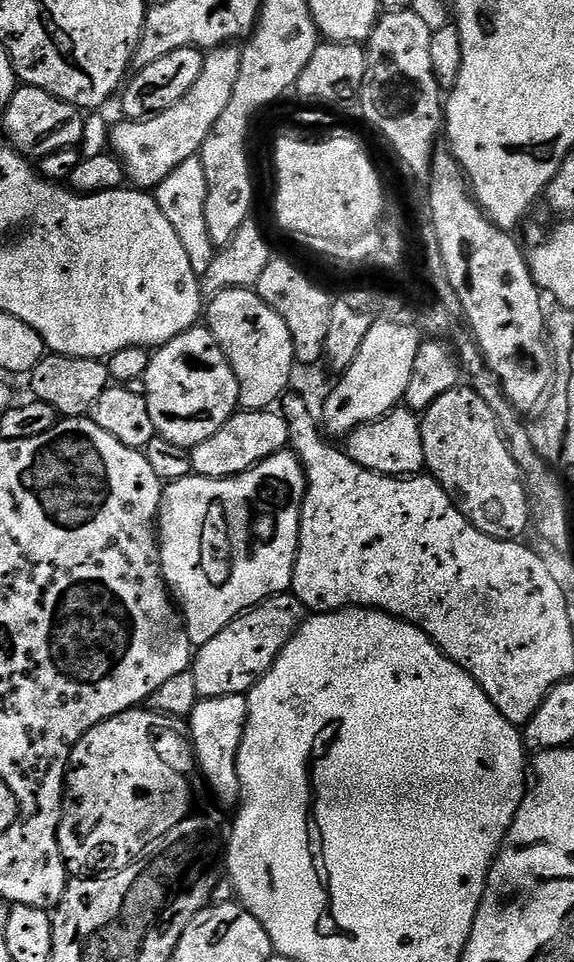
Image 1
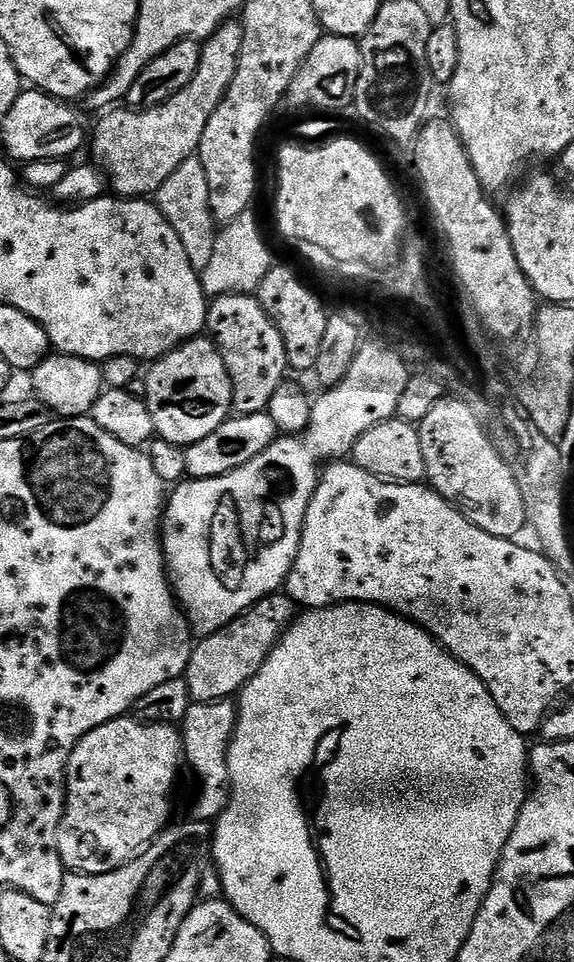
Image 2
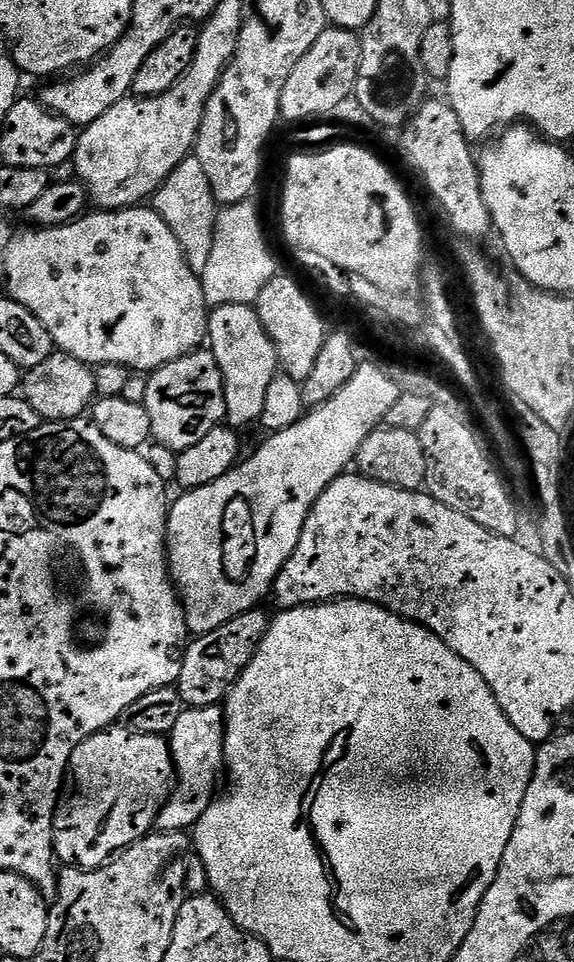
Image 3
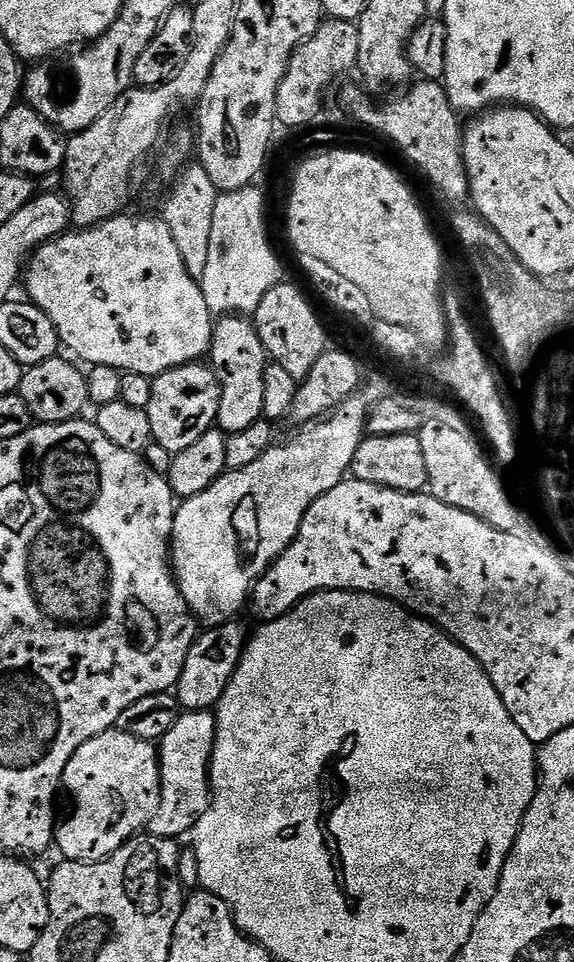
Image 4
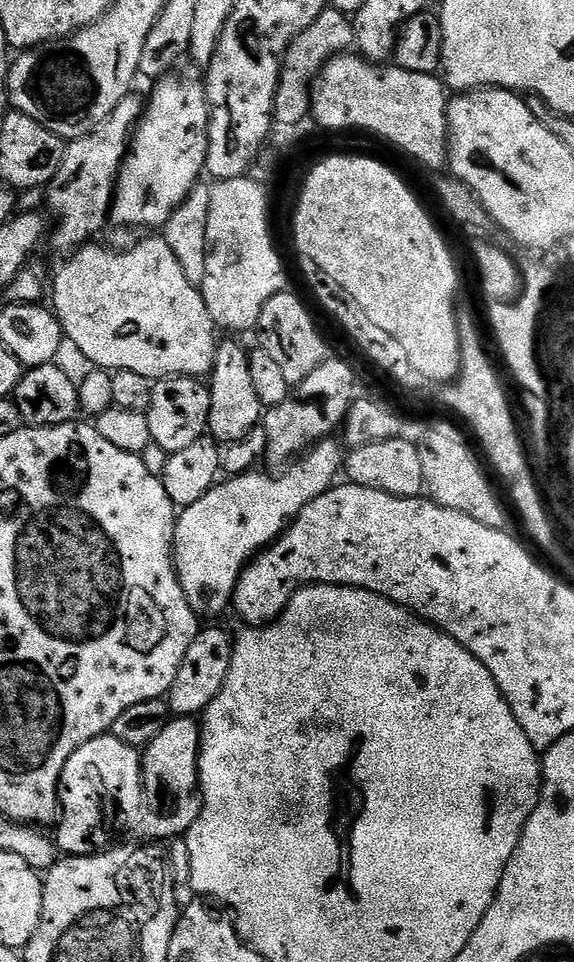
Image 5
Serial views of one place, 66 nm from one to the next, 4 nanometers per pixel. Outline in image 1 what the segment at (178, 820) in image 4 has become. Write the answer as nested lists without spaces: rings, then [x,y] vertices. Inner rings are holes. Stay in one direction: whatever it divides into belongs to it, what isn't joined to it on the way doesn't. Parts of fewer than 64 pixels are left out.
[[[223,696],[202,698],[187,717],[188,731],[192,738],[192,751],[198,772],[208,779],[212,792],[224,800],[228,808],[235,809],[240,803],[240,779],[238,778],[238,750],[242,746],[242,734],[248,721],[248,698]]]

